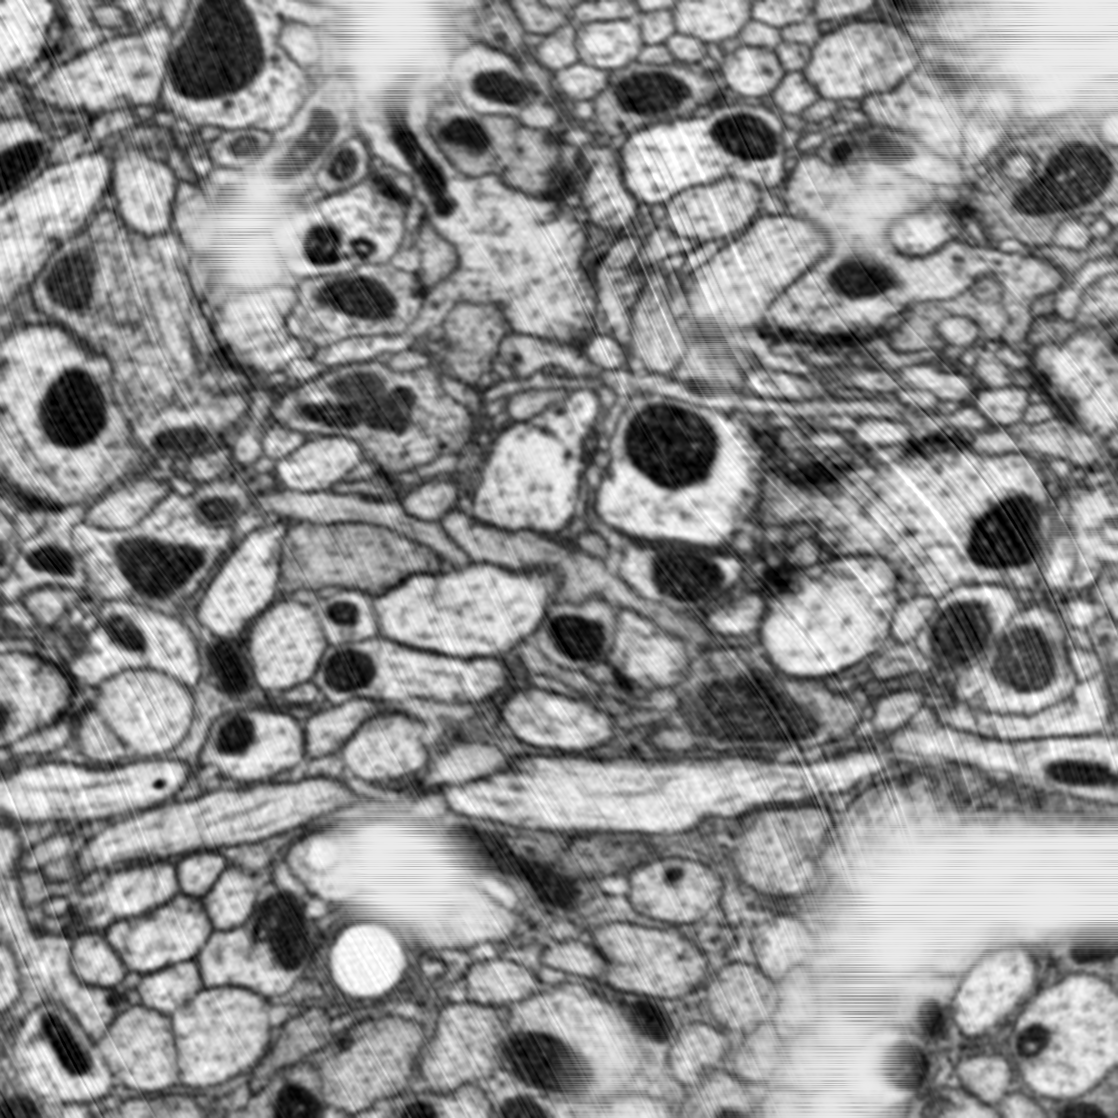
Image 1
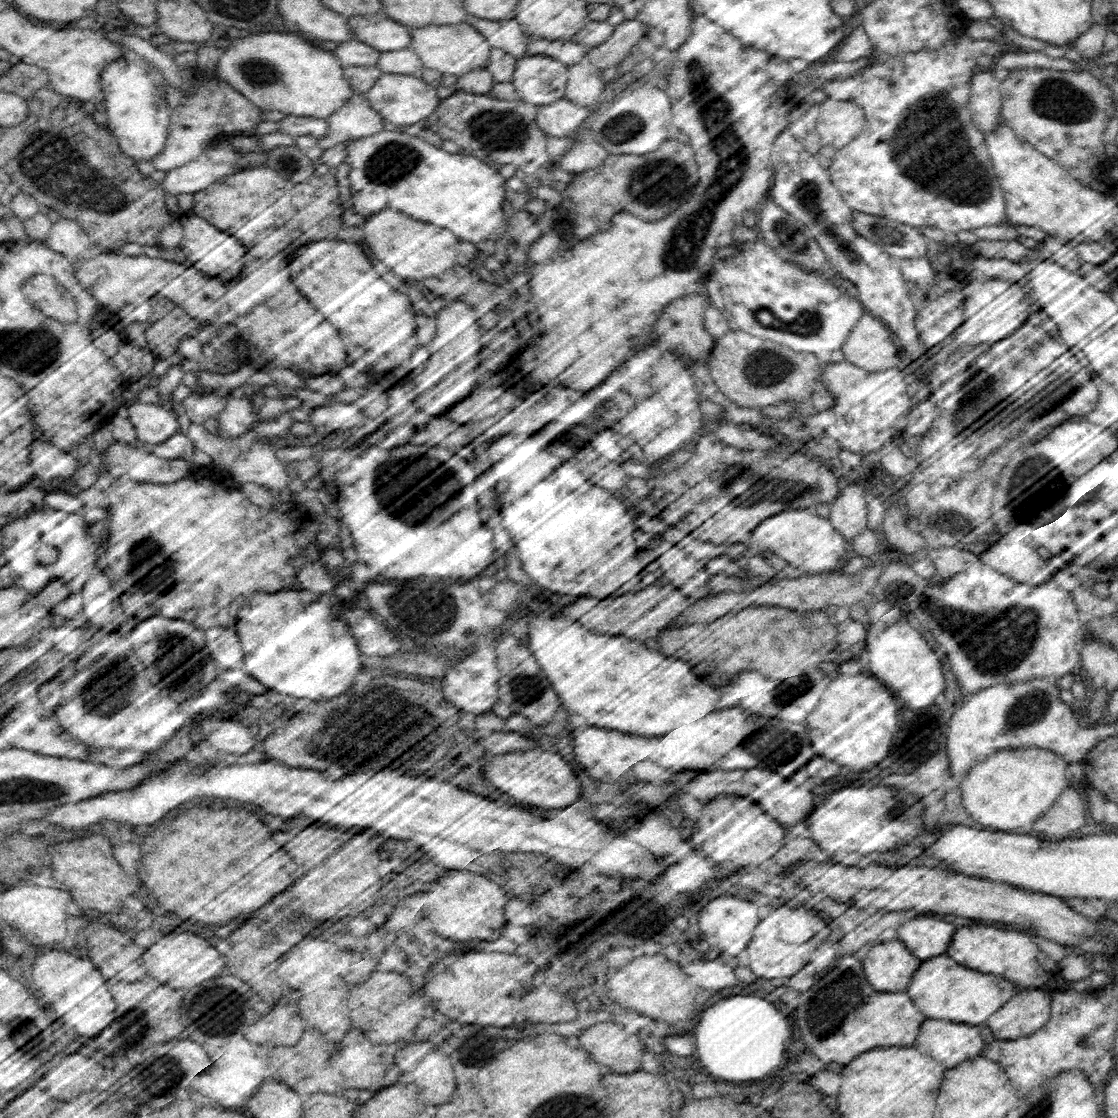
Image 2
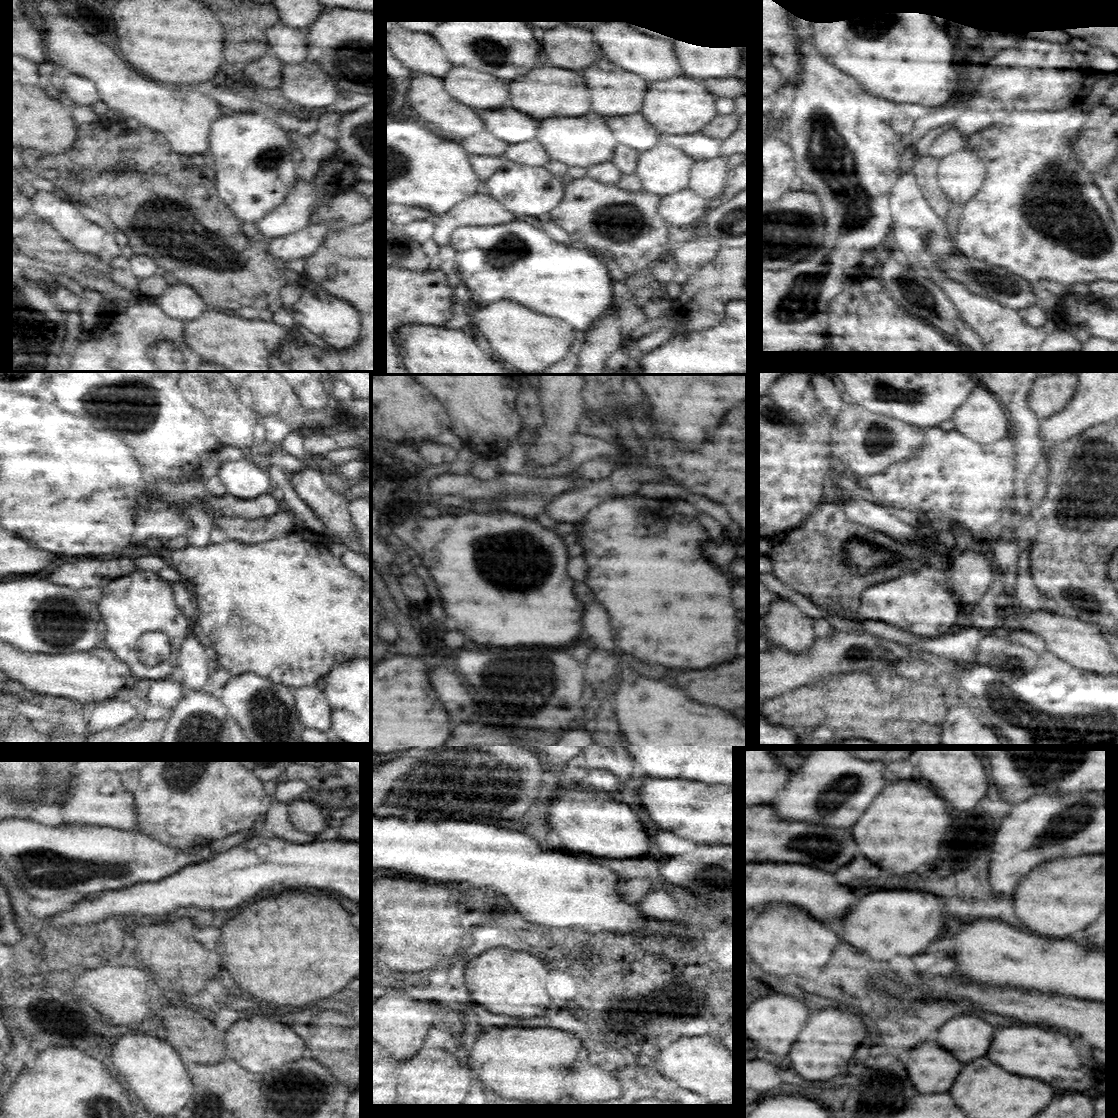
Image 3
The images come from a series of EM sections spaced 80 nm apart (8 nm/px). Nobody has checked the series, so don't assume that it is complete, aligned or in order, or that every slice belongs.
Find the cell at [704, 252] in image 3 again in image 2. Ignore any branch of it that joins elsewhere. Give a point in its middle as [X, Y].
[582, 157]

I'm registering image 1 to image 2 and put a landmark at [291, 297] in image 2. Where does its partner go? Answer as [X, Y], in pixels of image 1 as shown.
[833, 271]

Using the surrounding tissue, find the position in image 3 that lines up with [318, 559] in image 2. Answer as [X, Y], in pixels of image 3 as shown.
[416, 628]

